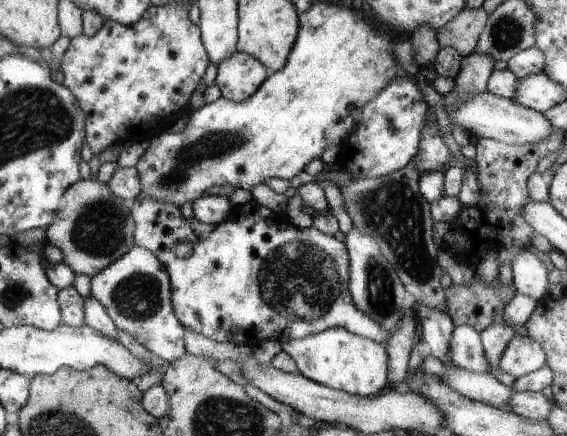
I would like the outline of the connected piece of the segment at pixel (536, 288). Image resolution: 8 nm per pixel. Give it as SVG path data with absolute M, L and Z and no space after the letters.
M520 250L512 262L513 285L516 296L528 296L536 302L547 295L548 272L542 260L532 250Z

